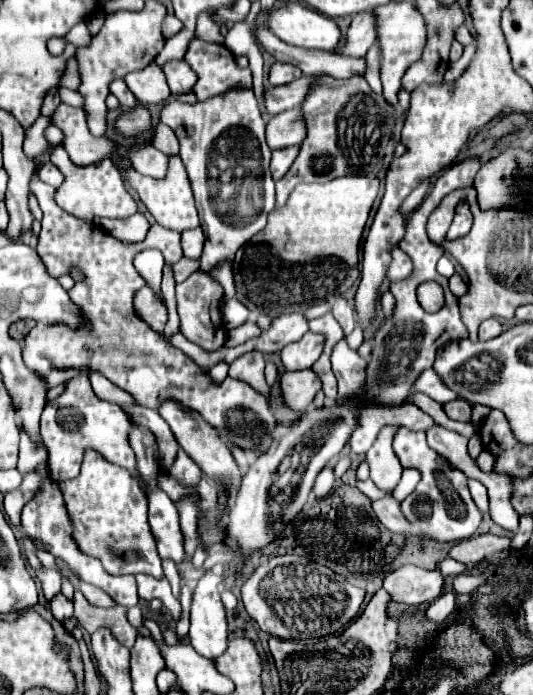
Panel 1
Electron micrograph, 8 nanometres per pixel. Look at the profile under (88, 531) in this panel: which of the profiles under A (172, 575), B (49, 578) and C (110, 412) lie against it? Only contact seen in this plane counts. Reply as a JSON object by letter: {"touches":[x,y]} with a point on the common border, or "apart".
{"A":{"touches":[162,568]},"B":"apart","C":{"touches":[104,459]}}

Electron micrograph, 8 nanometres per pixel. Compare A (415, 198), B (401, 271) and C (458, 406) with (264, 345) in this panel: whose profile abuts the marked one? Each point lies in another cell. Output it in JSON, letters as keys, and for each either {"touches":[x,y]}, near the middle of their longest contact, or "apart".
{"A":"apart","B":"apart","C":"apart"}

